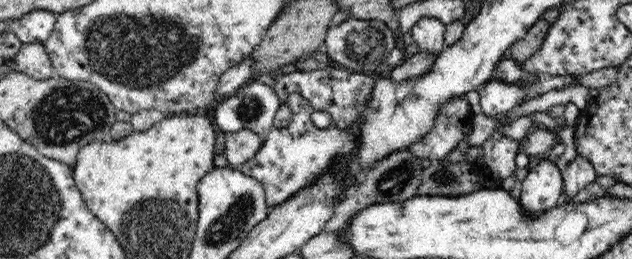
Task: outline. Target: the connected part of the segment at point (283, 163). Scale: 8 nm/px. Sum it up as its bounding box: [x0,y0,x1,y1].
[239,95,356,208]

